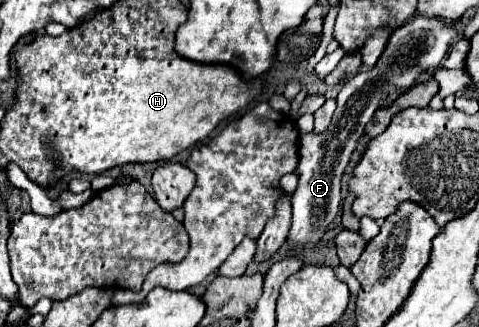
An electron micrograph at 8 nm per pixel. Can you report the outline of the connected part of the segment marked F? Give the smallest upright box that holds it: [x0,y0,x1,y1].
[286,17,456,251]

